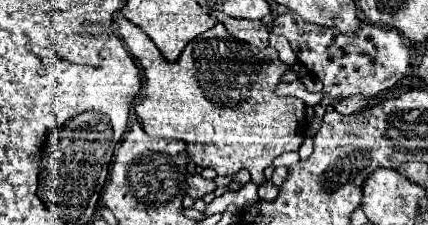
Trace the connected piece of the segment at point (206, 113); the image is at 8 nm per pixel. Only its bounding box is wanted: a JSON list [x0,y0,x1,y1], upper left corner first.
[117,17,307,185]

